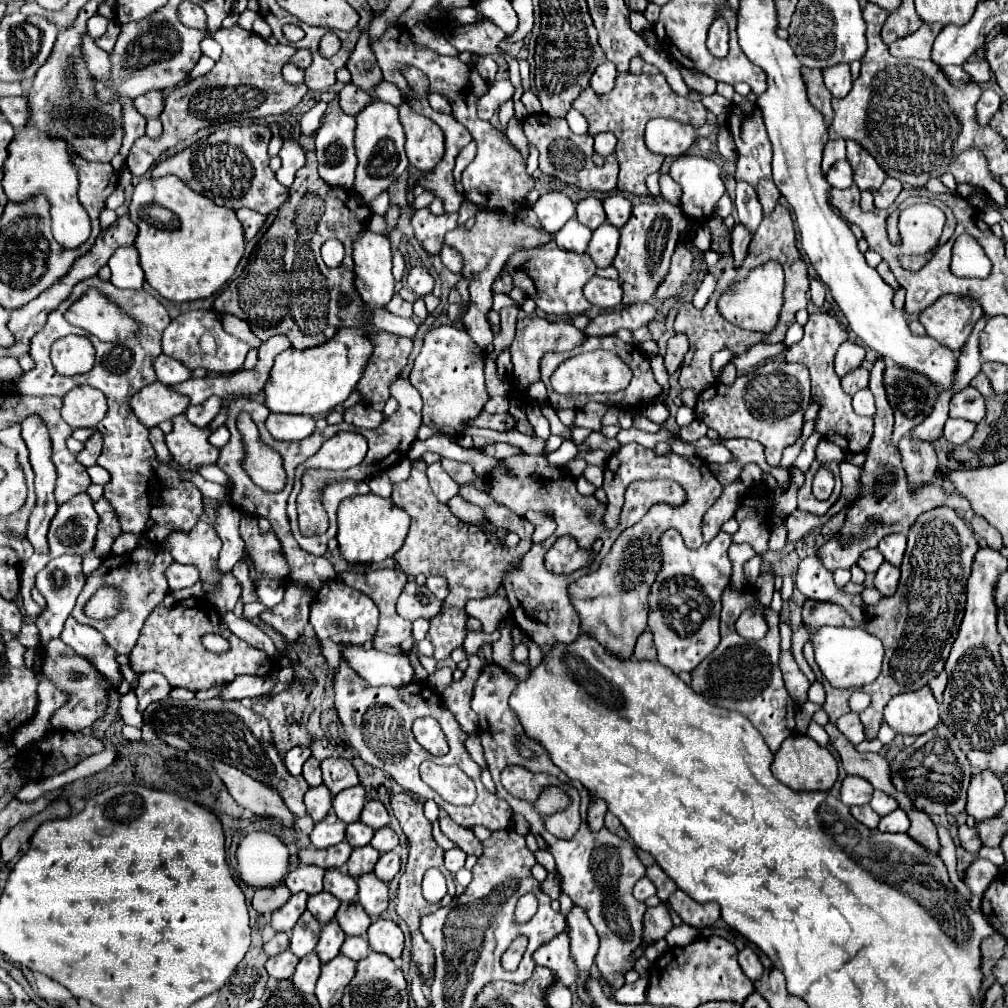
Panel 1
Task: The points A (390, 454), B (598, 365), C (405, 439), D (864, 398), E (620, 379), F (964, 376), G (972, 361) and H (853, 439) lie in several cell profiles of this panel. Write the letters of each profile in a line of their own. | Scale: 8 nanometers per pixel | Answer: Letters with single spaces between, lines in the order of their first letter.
A C
B E
D
F G
H

